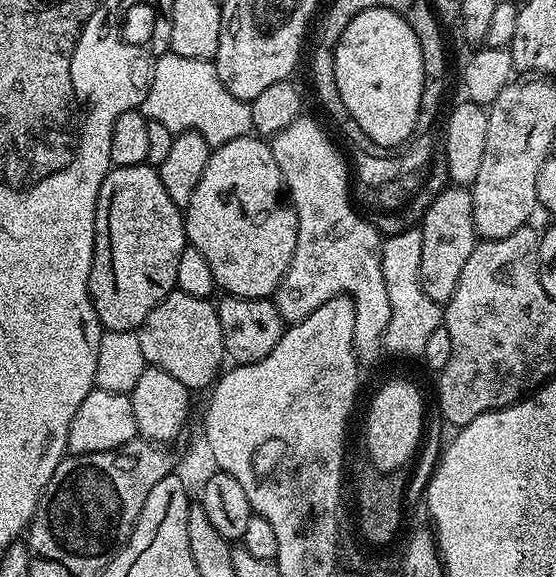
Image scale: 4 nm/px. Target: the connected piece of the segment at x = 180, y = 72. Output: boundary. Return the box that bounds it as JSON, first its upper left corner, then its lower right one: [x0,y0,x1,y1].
[141,51,252,147]

